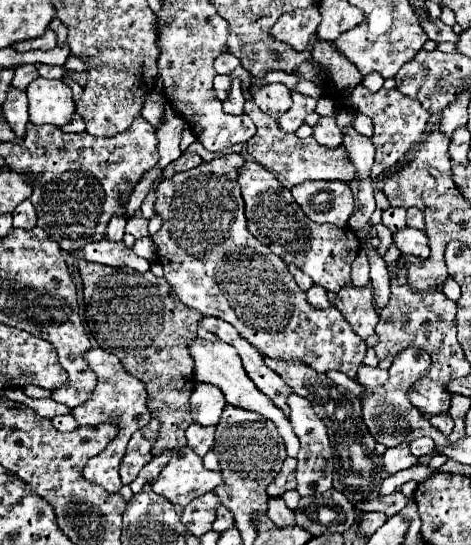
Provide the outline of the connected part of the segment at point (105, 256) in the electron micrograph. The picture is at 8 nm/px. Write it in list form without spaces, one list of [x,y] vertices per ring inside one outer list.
[[[102,238],[100,242],[90,242],[90,246],[84,246],[78,252],[72,252],[74,258],[82,258],[86,262],[96,262],[96,264],[106,264],[106,266],[128,266],[136,272],[146,272],[150,268],[150,262],[144,258],[138,258],[132,248],[128,248],[122,240],[112,242],[108,238]]]

